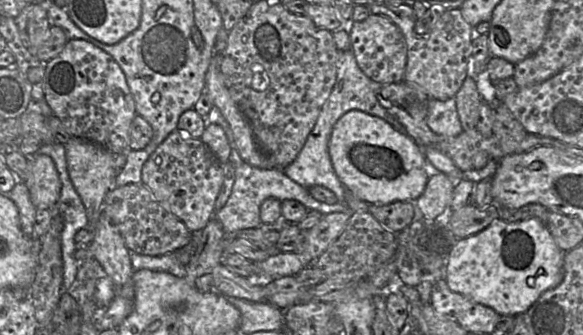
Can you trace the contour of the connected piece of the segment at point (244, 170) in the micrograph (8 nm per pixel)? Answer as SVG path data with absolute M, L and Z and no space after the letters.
M213 106L207 116L203 118L206 119L207 124L218 124L223 128L231 147L231 155L229 161L233 164L235 169L235 182L226 204L223 208L221 208L219 211L216 211L214 214L215 218L222 224L227 235L236 235L243 229L259 227L261 225L260 207L262 203L270 197L276 198L281 202L290 199L299 201L309 211L318 211L322 215L334 212L350 211L349 207L346 206L345 203L337 202L335 204L327 204L316 200L310 195L307 188L301 186L300 184L289 178L284 173L283 169L260 169L245 162L241 158L237 150L229 123L222 116L220 110L216 106Z

